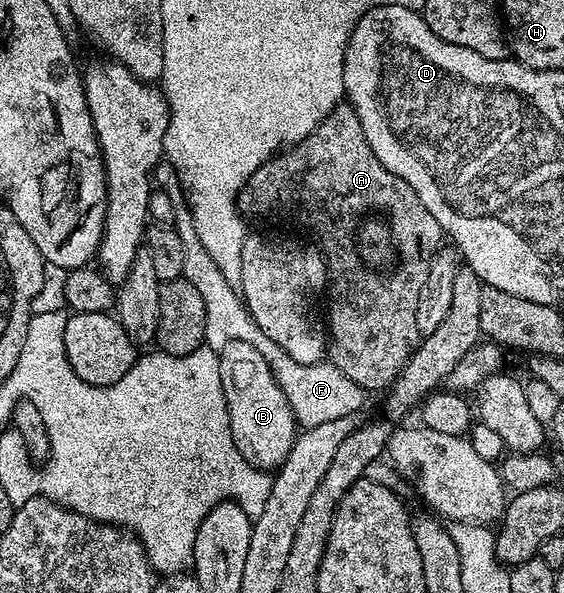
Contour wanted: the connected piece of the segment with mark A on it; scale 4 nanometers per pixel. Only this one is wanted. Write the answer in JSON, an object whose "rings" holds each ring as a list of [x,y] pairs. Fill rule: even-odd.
{"rings":[[[349,104],[337,106],[303,142],[275,154],[250,177],[250,181],[246,183],[246,189],[240,195],[240,206],[243,211],[251,210],[254,214],[279,214],[282,218],[295,218],[300,225],[307,226],[308,229],[315,230],[318,233],[316,242],[322,251],[322,255],[326,258],[326,268],[330,281],[328,286],[330,307],[326,310],[326,318],[324,314],[324,322],[328,327],[329,361],[344,376],[348,377],[349,380],[354,380],[365,391],[385,391],[396,377],[400,326],[404,325],[405,322],[407,324],[413,323],[414,313],[418,310],[418,302],[422,298],[422,291],[426,289],[426,281],[430,275],[430,262],[443,245],[444,235],[440,224],[436,224],[436,216],[432,216],[432,212],[428,212],[428,208],[424,208],[420,196],[416,196],[416,192],[412,192],[412,188],[408,188],[408,184],[404,184],[404,180],[400,180],[400,176],[388,172],[388,168],[384,168],[384,164],[380,164],[380,160],[376,160],[376,152],[372,152],[372,148],[364,136],[364,128],[360,128],[360,116],[356,116],[356,112]]]}

